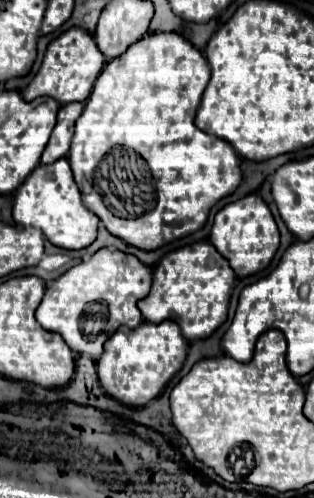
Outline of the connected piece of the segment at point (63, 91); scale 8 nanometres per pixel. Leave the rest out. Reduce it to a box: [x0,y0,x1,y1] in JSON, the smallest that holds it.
[22,28,104,104]

